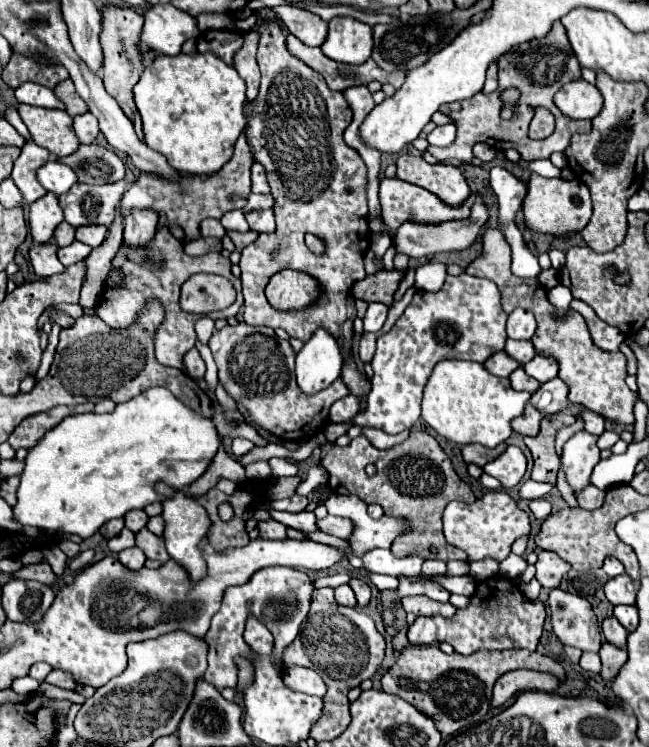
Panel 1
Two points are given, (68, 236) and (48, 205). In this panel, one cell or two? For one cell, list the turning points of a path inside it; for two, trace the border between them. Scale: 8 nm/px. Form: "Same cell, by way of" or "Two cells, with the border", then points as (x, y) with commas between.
Two cells, with the border (52, 241), (56, 227), (60, 223), (62, 223), (63, 220)

